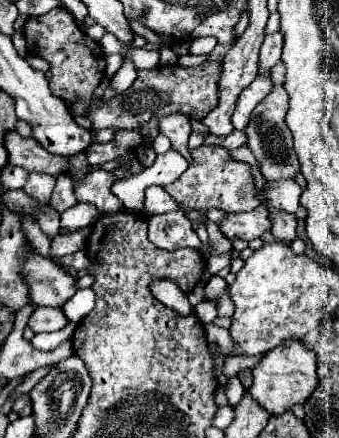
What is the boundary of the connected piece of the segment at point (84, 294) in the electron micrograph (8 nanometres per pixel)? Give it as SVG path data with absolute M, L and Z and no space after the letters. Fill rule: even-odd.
M77 289L77 293L61 307L71 323L79 323L95 305L95 293L91 289Z

